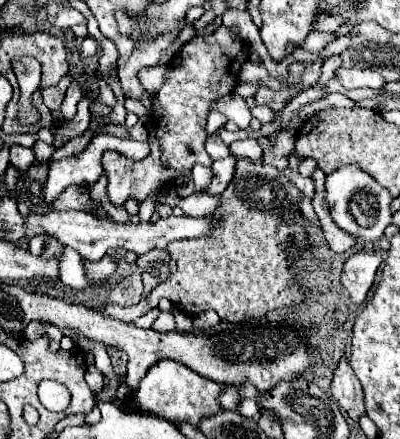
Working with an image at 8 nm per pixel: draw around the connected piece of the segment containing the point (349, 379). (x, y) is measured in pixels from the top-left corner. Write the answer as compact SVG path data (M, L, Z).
M342 358L332 380L332 394L338 400L338 404L350 414L350 418L358 420L360 414L364 414L364 394L362 386L350 368L348 360Z

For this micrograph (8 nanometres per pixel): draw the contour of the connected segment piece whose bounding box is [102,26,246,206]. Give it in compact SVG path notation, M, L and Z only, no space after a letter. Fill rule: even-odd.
M220 26L212 36L194 36L182 46L176 60L172 60L168 66L166 84L156 94L164 114L162 118L148 122L150 156L140 162L134 162L112 150L104 152L102 156L102 168L108 174L108 198L114 206L124 204L130 196L136 196L136 200L142 202L156 186L174 186L176 178L190 174L190 168L194 164L212 164L210 156L204 150L204 126L208 108L210 102L234 90L234 86L238 84L236 80L240 66L244 64L242 60L246 60L242 40L234 40L230 28L224 26ZM188 148L194 148L194 152Z

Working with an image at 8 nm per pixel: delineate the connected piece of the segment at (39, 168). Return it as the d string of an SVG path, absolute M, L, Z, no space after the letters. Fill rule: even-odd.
M34 162L28 170L28 178L38 180L38 182L44 182L46 174L48 174L48 164L40 164L40 162Z

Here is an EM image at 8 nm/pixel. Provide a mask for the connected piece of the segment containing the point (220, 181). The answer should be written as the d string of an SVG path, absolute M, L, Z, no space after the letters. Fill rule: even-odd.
M228 156L228 158L222 158L222 160L214 160L212 164L212 182L210 186L206 188L206 194L212 194L212 196L218 196L220 192L224 192L224 188L230 184L232 180L232 172L234 172L234 166L236 166L236 158L234 156Z

